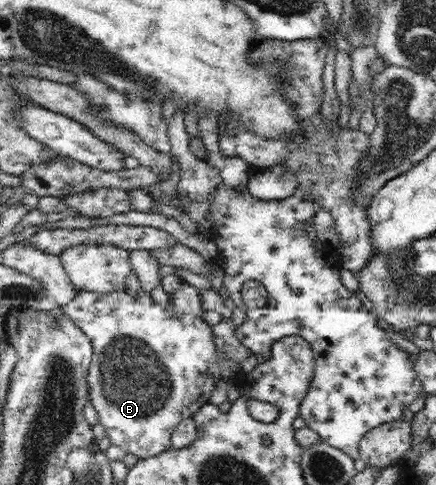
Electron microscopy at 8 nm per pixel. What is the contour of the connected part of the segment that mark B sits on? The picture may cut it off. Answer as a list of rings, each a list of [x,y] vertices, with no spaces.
[[[183,282],[182,286],[182,290],[177,290],[175,293],[168,293],[168,302],[166,304],[158,304],[154,300],[151,291],[146,292],[146,290],[142,289],[140,292],[136,292],[136,294],[130,294],[126,290],[125,285],[121,285],[120,288],[104,288],[104,290],[77,290],[72,300],[68,300],[63,306],[63,310],[67,312],[68,316],[79,321],[79,325],[87,333],[93,346],[87,384],[90,389],[90,404],[96,409],[98,415],[100,415],[99,424],[104,426],[106,435],[112,442],[112,445],[120,447],[127,454],[132,454],[140,460],[154,458],[171,450],[173,448],[172,438],[174,438],[175,428],[183,423],[184,420],[193,419],[196,416],[196,412],[200,412],[210,406],[210,398],[212,398],[214,390],[218,388],[218,384],[222,381],[229,381],[226,380],[226,377],[222,376],[222,360],[224,360],[224,355],[218,350],[216,338],[214,338],[214,324],[207,322],[205,310],[200,304],[200,297],[198,297],[198,289],[186,282]]]

